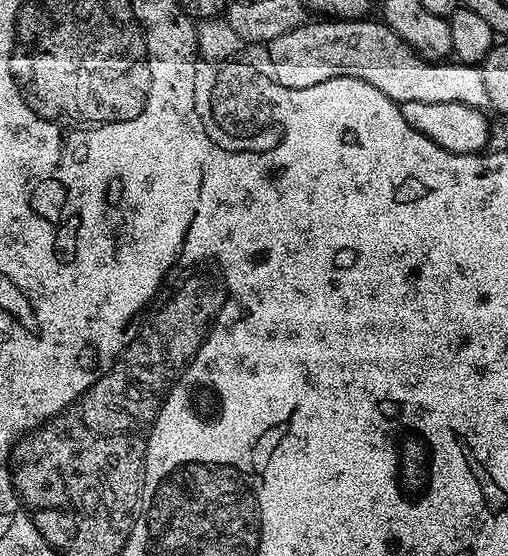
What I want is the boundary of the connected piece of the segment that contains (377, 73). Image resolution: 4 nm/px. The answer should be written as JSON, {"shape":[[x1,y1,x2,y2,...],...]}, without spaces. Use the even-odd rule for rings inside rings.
{"shape":[[374,17,365,19,335,19,329,21,307,21,288,33,280,33,268,45,270,51,269,70,280,85,288,85,288,89,308,89,318,87,320,81,328,81,336,77,352,77,364,81,367,87,380,89,393,103,401,105,408,101,420,102,459,102,460,105,471,106,472,109,485,112,490,107,488,89,484,85,484,73,481,66,457,61,431,61,423,55,417,55,408,44,390,28,387,23]]}

